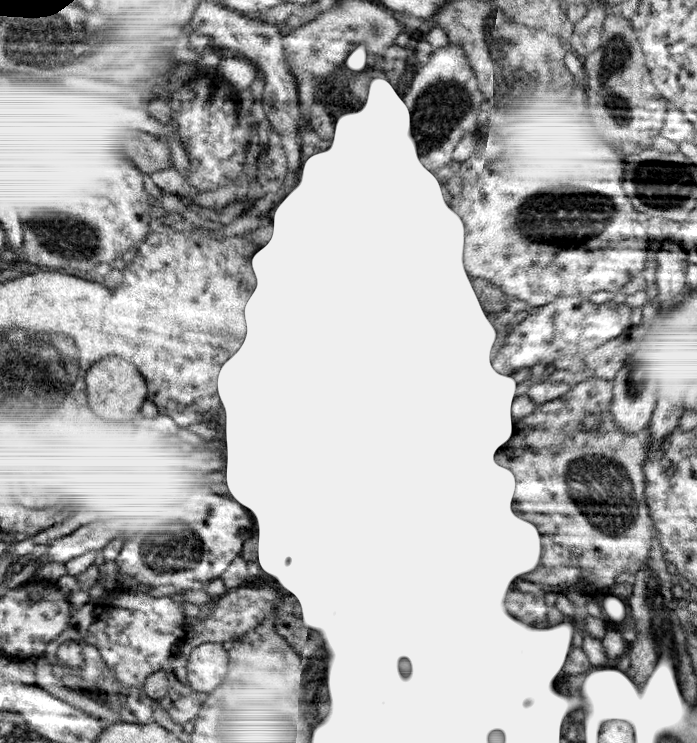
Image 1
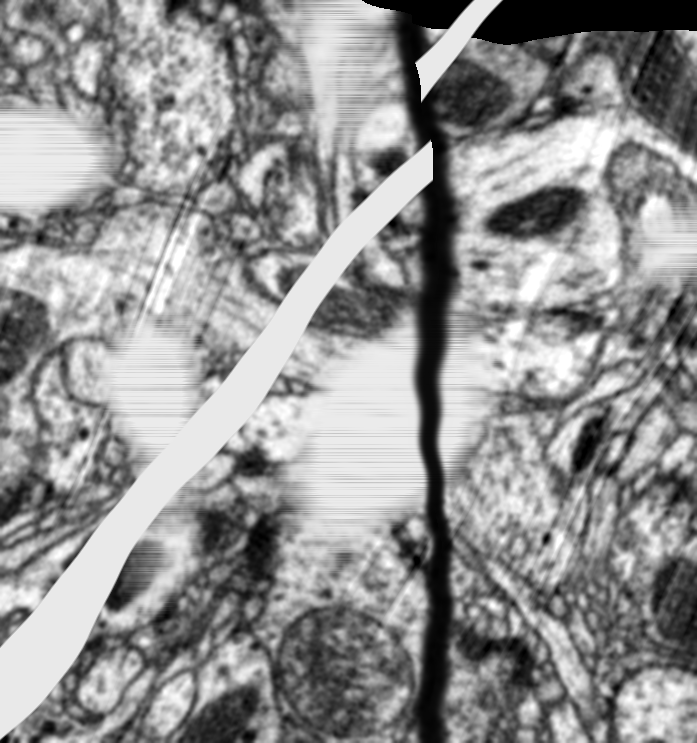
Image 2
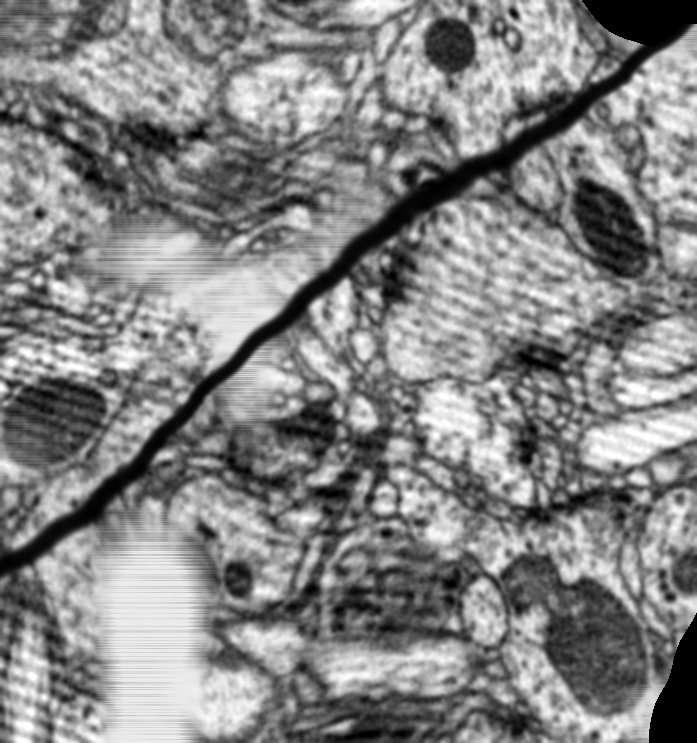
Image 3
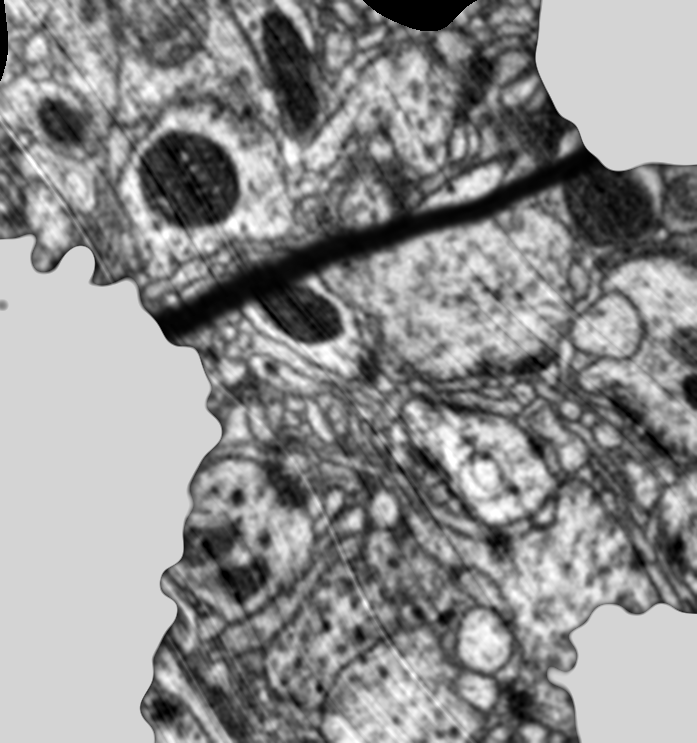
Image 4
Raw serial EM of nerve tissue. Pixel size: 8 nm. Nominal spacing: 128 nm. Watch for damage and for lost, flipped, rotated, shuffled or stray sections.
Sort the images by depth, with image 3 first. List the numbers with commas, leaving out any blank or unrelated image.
3, 4, 1, 2

